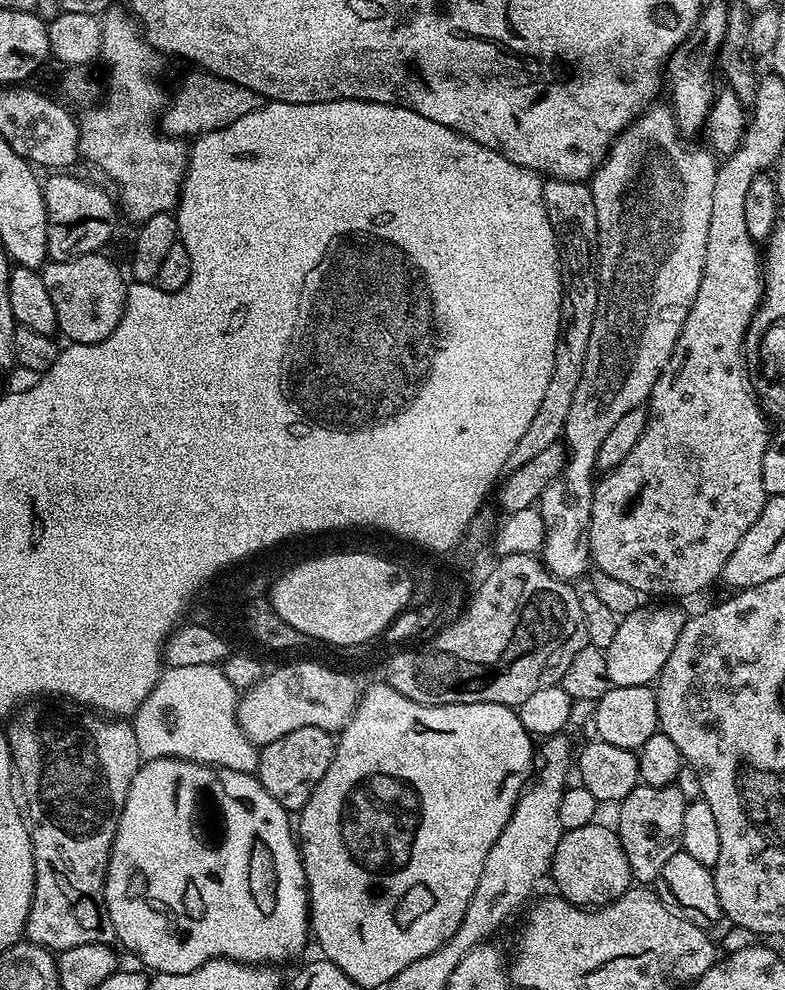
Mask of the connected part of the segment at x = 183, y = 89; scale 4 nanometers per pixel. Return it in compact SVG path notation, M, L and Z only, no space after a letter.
M192 70L192 73L181 82L180 89L173 96L171 93L158 121L158 127L161 133L169 138L204 136L208 132L230 126L230 122L238 122L238 118L246 114L254 114L254 110L261 108L265 102L263 96L250 90L250 86L238 86L238 82L213 76L210 72Z

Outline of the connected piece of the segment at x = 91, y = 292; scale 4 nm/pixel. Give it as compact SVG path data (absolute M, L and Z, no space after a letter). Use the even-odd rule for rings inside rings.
M91 252L70 262L54 260L45 263L42 275L46 282L46 291L54 302L57 329L62 336L64 332L65 341L74 344L97 344L114 334L124 307L128 304L129 289L114 261L107 260L100 252Z

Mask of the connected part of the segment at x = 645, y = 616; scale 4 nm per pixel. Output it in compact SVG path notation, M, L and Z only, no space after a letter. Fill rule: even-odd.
M656 602L654 606L641 605L623 617L614 640L605 649L606 670L609 683L613 687L649 685L658 677L666 659L674 648L678 635L687 617L685 612L670 606L668 602Z

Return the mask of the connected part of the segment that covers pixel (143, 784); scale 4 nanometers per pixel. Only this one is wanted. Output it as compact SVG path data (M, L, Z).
M177 756L144 760L126 794L116 840L112 844L112 856L108 859L108 879L104 881L104 905L116 931L116 940L124 943L145 964L145 969L153 968L151 971L156 974L190 974L190 970L198 970L211 960L235 960L245 966L280 966L283 960L294 959L303 950L304 943L310 940L310 909L304 861L300 858L293 821L291 824L288 816L289 809L283 808L253 773L214 768L193 760L179 760Z

